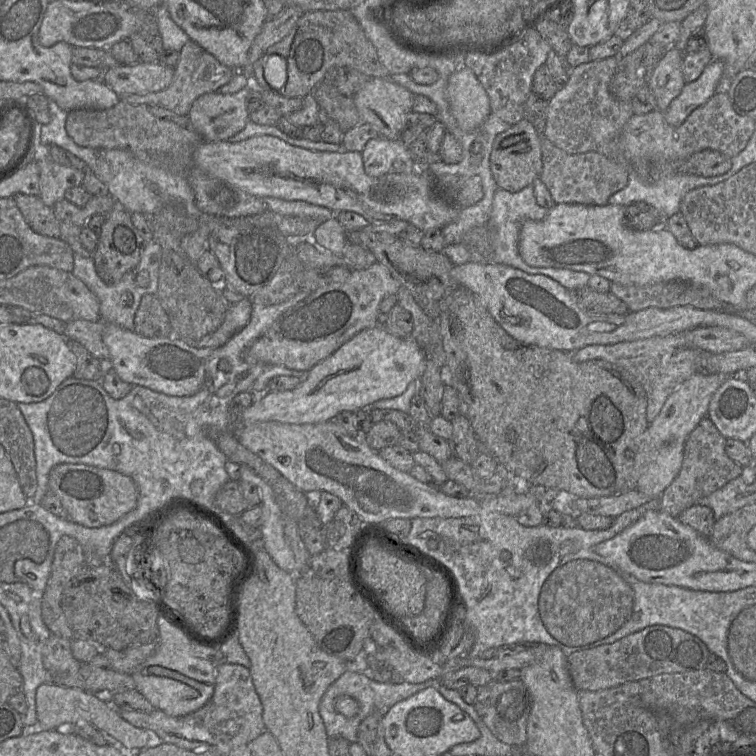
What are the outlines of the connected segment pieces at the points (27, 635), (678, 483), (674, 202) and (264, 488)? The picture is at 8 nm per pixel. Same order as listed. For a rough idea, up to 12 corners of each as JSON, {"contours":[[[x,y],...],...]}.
{"contours":[[[21,617],[21,657],[17,669],[22,693],[37,722],[36,690],[53,683],[44,667],[44,644],[32,634]],[[704,417],[684,444],[660,510],[687,508],[742,475]],[[630,170],[625,188],[609,204],[645,202],[666,220],[691,190],[728,175],[675,174],[643,181]],[[246,465],[241,480],[261,496],[261,543],[282,570],[297,573],[272,488]]]}

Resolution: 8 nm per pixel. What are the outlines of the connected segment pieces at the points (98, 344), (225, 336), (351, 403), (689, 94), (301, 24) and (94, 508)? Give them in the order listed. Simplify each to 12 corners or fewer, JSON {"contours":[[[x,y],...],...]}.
{"contours":[[[75,320],[63,336],[76,340],[95,358],[108,361],[105,323]],[[252,302],[230,304],[208,349],[223,346],[249,323]],[[381,324],[241,424],[314,424],[403,394],[427,357]],[[713,59],[686,83],[664,113],[680,126],[718,92],[723,63]],[[349,10],[305,12],[253,86],[312,94],[331,69],[389,79]],[[59,464],[49,491],[70,520],[90,528],[132,511],[132,478]]]}

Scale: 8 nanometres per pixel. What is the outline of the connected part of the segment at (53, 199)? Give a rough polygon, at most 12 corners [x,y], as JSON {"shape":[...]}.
{"shape":[[44,153],[39,166],[41,200],[50,207],[67,189],[82,186],[85,172]]}

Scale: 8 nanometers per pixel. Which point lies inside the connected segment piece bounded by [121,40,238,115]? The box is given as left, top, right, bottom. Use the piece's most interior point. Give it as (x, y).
(198, 72)

